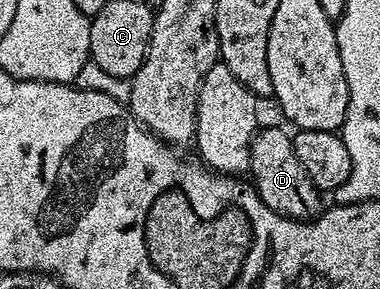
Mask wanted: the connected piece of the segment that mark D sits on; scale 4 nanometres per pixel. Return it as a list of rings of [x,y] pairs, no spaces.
[[[261,127],[252,139],[251,150],[250,176],[253,176],[251,179],[262,202],[266,202],[266,206],[270,206],[270,210],[274,210],[279,216],[291,220],[307,222],[316,219],[322,211],[322,193],[314,186],[314,182],[310,182],[310,174],[306,174],[302,162],[298,162],[294,155],[292,136],[280,128]]]

